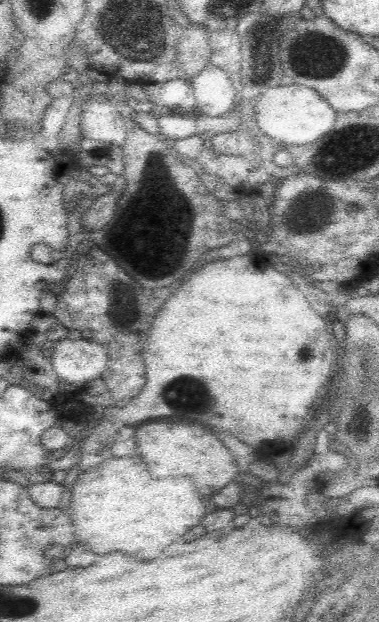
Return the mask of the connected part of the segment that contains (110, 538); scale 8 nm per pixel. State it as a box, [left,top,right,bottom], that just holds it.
[64,456,207,561]

